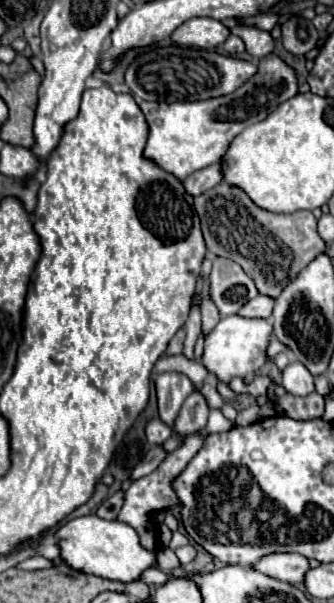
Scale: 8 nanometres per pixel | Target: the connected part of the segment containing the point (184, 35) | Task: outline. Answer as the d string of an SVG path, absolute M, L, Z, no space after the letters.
M194 17L186 23L182 23L170 39L178 45L190 45L198 49L212 49L224 43L224 39L230 35L230 31L216 19L208 17Z

